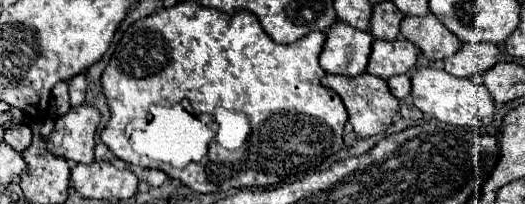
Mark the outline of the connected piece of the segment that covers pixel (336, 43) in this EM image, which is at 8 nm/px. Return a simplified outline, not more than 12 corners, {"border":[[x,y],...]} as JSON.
{"border":[[338,21],[326,35],[326,73],[366,73],[374,37]]}

